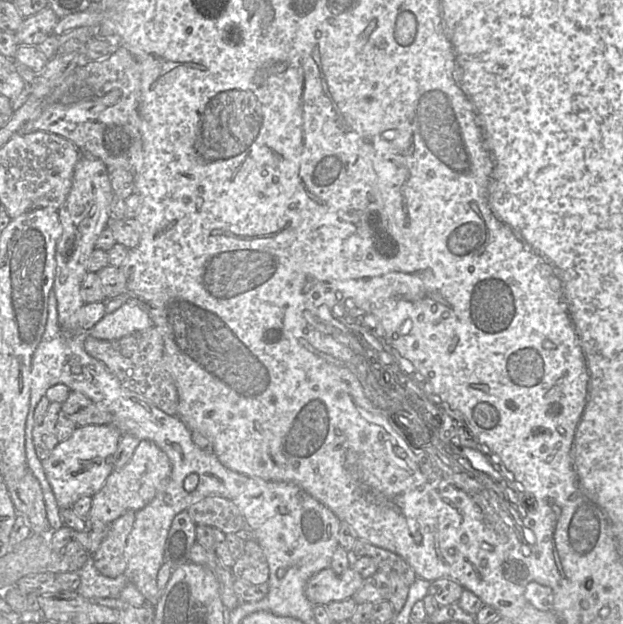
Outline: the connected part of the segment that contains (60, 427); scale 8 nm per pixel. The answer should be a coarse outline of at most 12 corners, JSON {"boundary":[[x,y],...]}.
{"boundary":[[50,402],[32,431],[39,459],[46,459],[77,426],[62,405]]}

